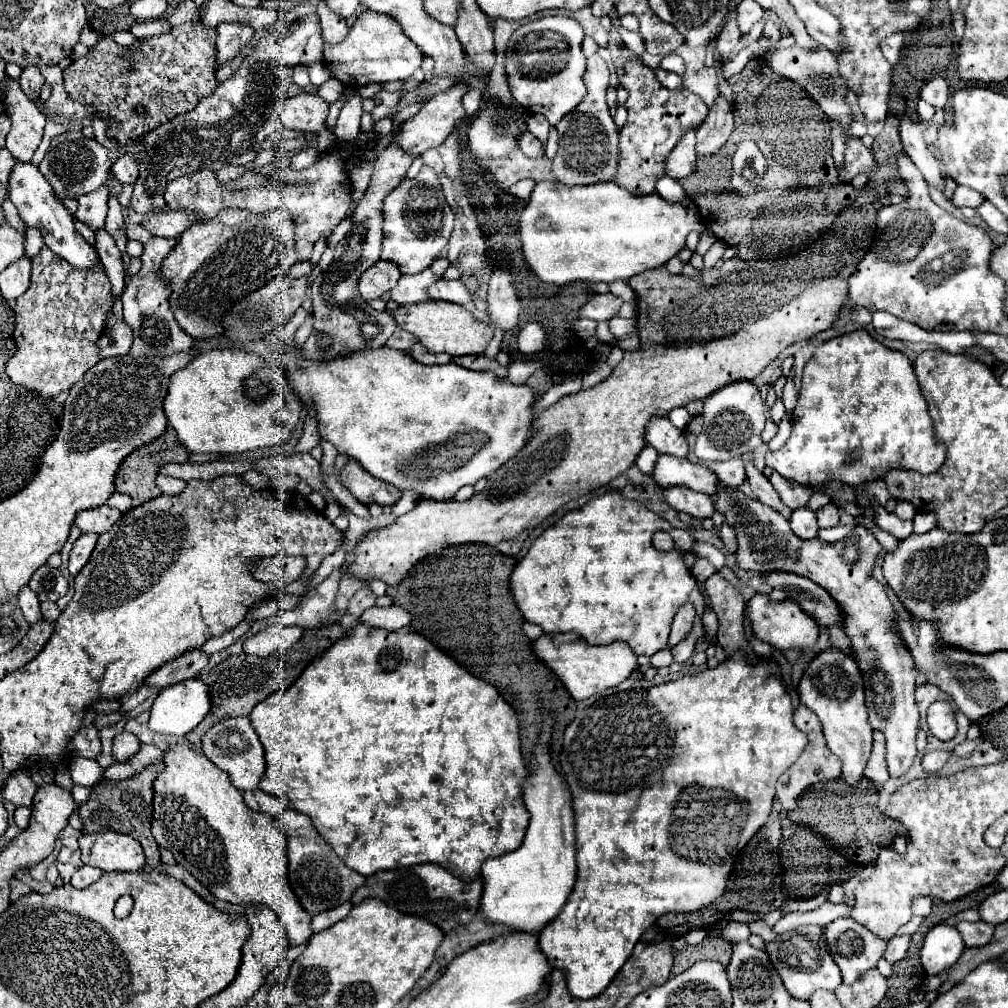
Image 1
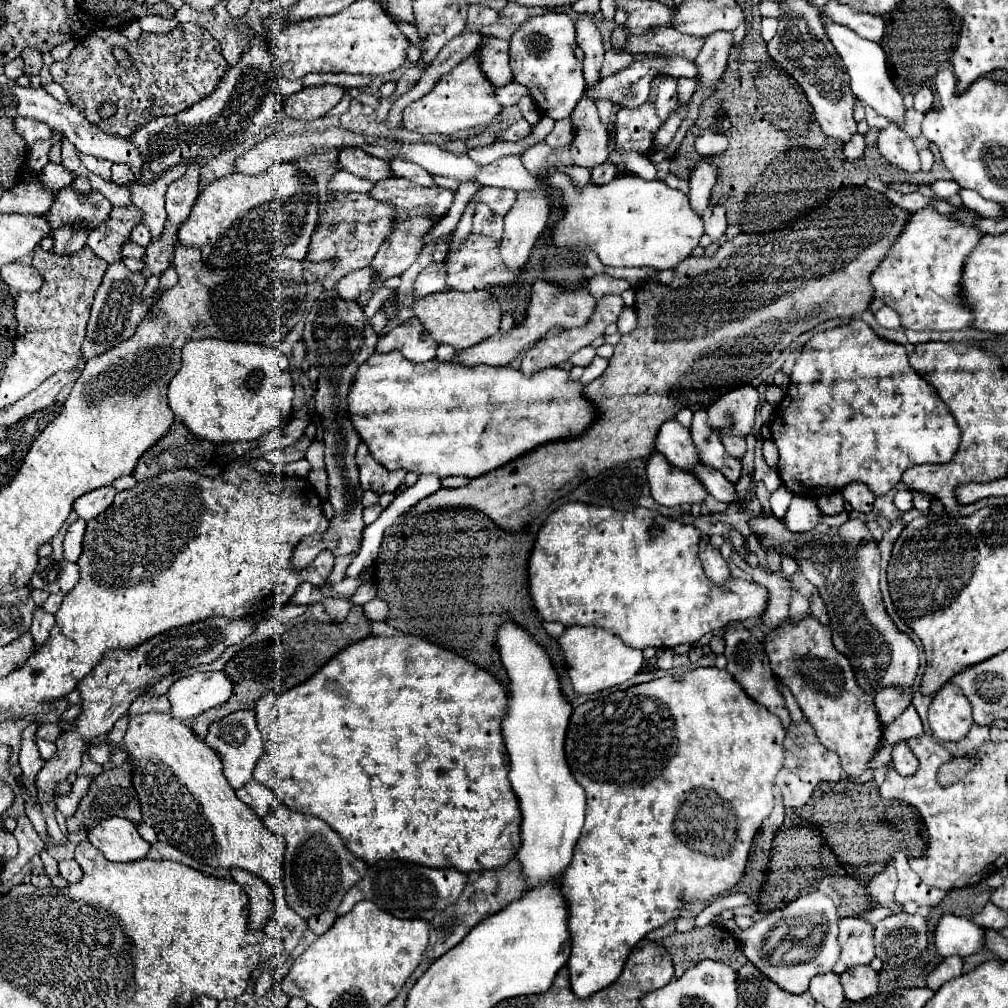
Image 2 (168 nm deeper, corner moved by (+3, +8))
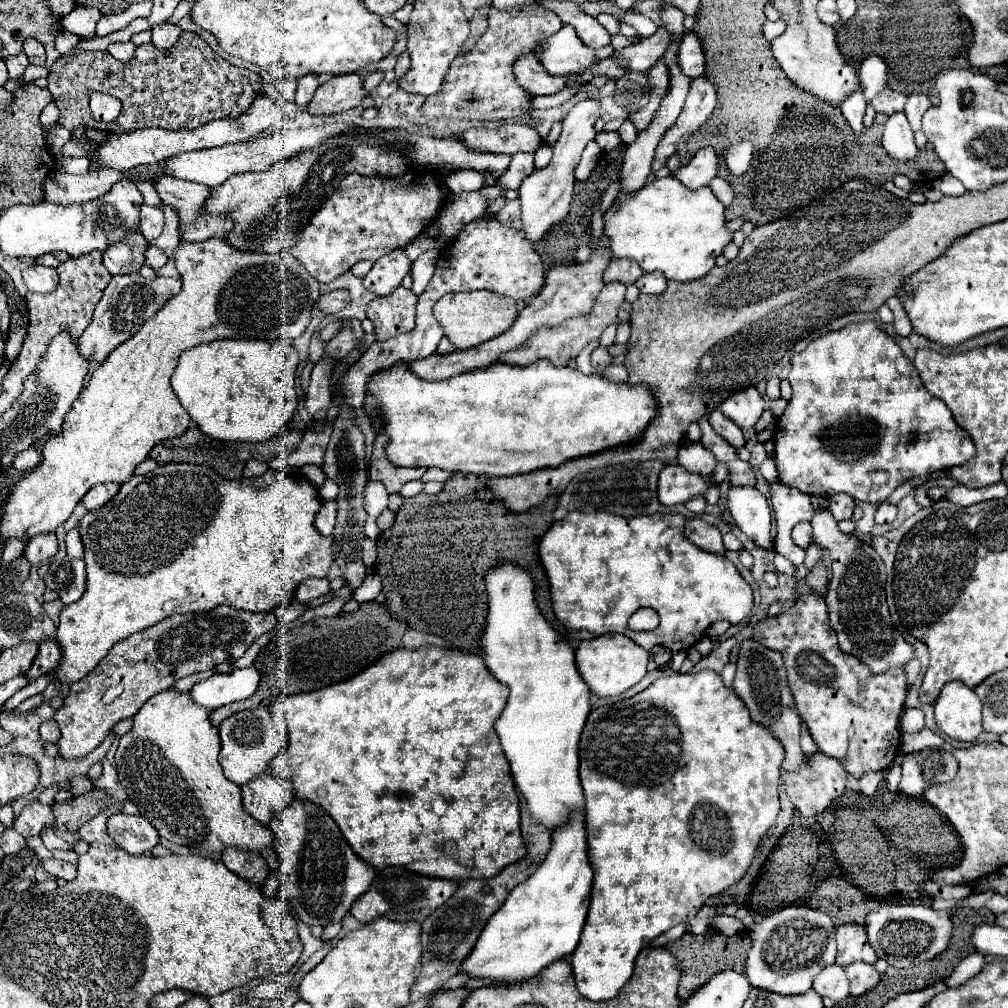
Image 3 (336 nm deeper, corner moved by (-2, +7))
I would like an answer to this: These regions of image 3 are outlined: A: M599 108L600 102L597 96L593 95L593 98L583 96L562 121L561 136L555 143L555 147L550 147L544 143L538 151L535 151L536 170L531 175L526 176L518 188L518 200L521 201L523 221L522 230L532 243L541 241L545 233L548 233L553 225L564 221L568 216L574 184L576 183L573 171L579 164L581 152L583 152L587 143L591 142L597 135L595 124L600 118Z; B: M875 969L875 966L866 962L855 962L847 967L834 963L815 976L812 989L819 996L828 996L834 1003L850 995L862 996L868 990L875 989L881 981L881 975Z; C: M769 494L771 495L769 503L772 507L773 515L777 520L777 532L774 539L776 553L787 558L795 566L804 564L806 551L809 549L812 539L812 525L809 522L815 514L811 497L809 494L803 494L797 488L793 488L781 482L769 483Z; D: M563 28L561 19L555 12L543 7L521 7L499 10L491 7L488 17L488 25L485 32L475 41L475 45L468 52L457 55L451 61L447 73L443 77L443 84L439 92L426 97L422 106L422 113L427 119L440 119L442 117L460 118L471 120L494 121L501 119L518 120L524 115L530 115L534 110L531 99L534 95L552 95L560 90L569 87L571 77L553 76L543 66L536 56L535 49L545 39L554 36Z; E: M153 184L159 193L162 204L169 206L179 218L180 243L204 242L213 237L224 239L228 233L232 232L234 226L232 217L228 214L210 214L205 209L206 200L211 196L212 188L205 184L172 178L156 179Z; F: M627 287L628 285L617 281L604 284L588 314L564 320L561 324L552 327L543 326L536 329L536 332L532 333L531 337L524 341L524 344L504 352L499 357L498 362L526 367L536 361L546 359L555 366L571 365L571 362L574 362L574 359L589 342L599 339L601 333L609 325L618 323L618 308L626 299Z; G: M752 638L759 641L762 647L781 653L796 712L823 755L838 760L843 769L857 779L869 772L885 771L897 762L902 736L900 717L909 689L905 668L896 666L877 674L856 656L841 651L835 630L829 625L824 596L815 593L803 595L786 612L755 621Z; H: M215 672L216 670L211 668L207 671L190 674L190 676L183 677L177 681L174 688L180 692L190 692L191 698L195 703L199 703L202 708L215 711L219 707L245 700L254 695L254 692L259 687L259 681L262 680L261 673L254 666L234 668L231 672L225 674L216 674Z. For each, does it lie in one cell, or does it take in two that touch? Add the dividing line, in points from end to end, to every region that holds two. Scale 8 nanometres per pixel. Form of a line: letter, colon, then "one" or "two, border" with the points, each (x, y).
A: two, border (552, 147), (549, 163), (545, 167), (536, 169)
B: two, border (845, 967), (848, 981), (850, 994)
C: two, border (808, 521), (799, 521), (790, 532), (792, 541), (797, 546), (806, 550)
D: two, border (533, 53), (524, 54), (513, 65), (513, 73), (515, 78), (534, 94)
E: one
F: one
G: one
H: two, border (215, 673), (197, 682), (190, 691)

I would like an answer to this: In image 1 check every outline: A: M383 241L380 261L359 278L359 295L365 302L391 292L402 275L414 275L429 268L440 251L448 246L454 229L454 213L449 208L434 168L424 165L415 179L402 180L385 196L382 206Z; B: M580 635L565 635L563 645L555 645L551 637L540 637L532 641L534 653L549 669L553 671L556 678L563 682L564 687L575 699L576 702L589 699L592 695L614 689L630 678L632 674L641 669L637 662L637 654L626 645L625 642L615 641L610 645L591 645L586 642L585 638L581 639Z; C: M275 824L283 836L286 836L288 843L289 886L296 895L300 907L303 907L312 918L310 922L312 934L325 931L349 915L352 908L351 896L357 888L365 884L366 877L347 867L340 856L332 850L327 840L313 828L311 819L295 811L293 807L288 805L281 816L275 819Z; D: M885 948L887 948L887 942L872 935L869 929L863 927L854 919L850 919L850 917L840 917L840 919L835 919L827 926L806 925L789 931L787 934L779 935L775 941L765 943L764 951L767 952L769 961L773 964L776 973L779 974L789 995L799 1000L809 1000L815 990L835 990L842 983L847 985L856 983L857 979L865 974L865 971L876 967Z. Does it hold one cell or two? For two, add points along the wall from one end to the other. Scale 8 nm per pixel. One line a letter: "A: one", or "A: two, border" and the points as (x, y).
A: two, border (380, 260), (391, 260), (402, 274)
B: one
C: two, border (349, 902), (345, 901), (333, 908), (317, 913), (312, 918)
D: two, border (825, 926), (825, 943), (833, 961), (840, 970), (843, 982)

